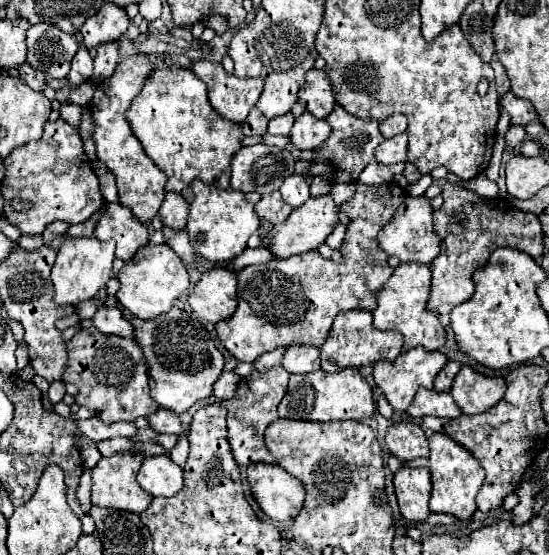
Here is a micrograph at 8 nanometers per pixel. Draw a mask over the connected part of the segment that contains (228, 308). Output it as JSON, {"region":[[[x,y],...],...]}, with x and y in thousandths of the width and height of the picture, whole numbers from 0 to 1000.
{"region":[[[381,483],[344,526],[344,551],[384,584],[413,577],[432,555],[432,494],[410,483]]]}

